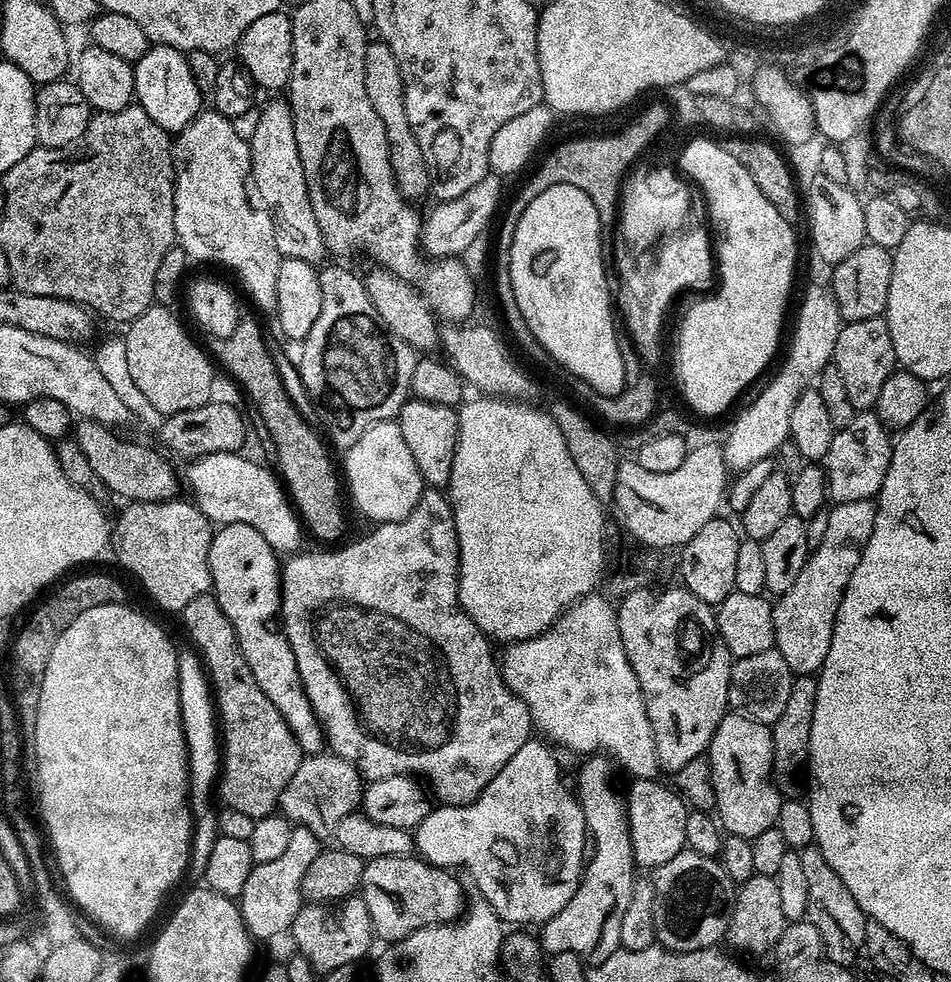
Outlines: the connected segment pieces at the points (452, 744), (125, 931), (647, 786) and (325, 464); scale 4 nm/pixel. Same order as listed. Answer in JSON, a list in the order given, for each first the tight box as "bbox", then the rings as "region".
[{"bbox":[279,487,533,804],"region":[[[425,487],[424,493],[418,498],[418,506],[414,506],[414,510],[410,510],[406,518],[389,524],[376,524],[373,529],[373,532],[366,533],[361,540],[356,540],[353,544],[341,543],[336,546],[341,548],[336,548],[333,552],[301,550],[283,561],[280,573],[279,615],[279,619],[284,620],[283,634],[294,650],[300,681],[306,690],[306,698],[323,727],[324,739],[331,755],[346,758],[359,770],[365,781],[415,776],[426,781],[431,795],[435,799],[437,796],[440,804],[468,804],[484,793],[486,786],[490,786],[490,782],[498,774],[498,770],[502,770],[502,766],[506,766],[506,762],[510,762],[514,753],[533,735],[532,715],[526,702],[522,702],[522,698],[518,698],[518,694],[514,694],[514,690],[506,686],[500,673],[497,653],[492,653],[493,645],[489,637],[484,635],[484,631],[460,605],[458,538],[452,504],[447,495],[441,489]]]},{"bbox":[31,603,194,940],"region":[[[127,603],[123,604],[107,604],[106,606],[94,606],[90,610],[86,610],[82,614],[78,614],[78,618],[74,618],[74,622],[70,622],[70,626],[66,626],[66,630],[62,634],[62,638],[58,638],[58,642],[54,642],[54,650],[50,654],[50,662],[46,666],[44,675],[39,677],[38,695],[40,701],[36,707],[36,726],[31,733],[32,740],[36,743],[36,780],[40,783],[40,812],[44,815],[43,831],[46,833],[47,843],[52,843],[52,848],[56,851],[56,864],[60,867],[60,876],[64,879],[64,884],[68,887],[67,895],[72,895],[71,903],[77,908],[80,907],[90,919],[96,924],[101,924],[108,932],[113,932],[116,936],[121,936],[124,940],[132,940],[152,919],[156,916],[156,911],[160,908],[160,903],[164,900],[164,895],[175,886],[180,880],[180,875],[188,872],[188,861],[192,850],[192,837],[194,835],[194,821],[192,819],[192,809],[190,807],[190,793],[188,791],[188,743],[184,740],[184,724],[182,722],[182,714],[180,713],[180,679],[178,678],[178,648],[172,645],[172,640],[151,620],[148,616],[143,616],[140,612],[128,608]]]},{"bbox":[626,779,689,870],"region":[[[659,779],[631,781],[626,791],[626,811],[628,814],[628,829],[632,853],[641,869],[655,870],[661,868],[674,854],[685,851],[686,848],[686,818],[689,807],[680,797],[675,787],[660,784]]]},{"bbox":[215,318,344,541],"region":[[[241,318],[238,326],[234,326],[234,334],[219,337],[215,344],[215,359],[218,364],[220,359],[221,366],[240,383],[241,390],[252,399],[252,404],[276,447],[275,467],[303,527],[307,531],[309,528],[320,540],[339,541],[339,536],[344,532],[344,504],[340,501],[342,480],[338,475],[337,465],[336,468],[332,465],[329,445],[322,436],[320,441],[319,434],[304,421],[303,414],[296,409],[296,404],[276,369],[276,360],[264,341],[264,332],[260,329],[259,322]]]}]

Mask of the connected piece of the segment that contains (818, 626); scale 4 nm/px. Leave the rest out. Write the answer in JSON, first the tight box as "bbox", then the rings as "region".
{"bbox":[772,500,876,676],"region":[[[872,500],[836,504],[828,513],[826,535],[816,548],[809,551],[808,560],[802,566],[794,586],[775,597],[772,606],[776,631],[775,649],[781,652],[796,676],[819,673],[822,662],[826,662],[842,594],[850,582],[850,574],[854,574],[854,566],[858,566],[862,558],[870,530],[874,530],[875,517],[876,505]]]}

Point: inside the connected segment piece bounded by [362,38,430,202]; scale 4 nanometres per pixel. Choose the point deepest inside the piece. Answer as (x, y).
(384, 86)

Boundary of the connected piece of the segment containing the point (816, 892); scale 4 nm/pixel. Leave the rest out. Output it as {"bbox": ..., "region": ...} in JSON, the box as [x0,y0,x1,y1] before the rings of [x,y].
{"bbox":[799,846,868,966],"region":[[[809,846],[799,849],[799,853],[802,871],[806,873],[806,886],[810,890],[809,896],[806,897],[806,919],[815,926],[818,934],[822,934],[822,942],[826,946],[828,957],[841,966],[852,966],[856,955],[861,955],[864,947],[868,920],[858,902],[854,902],[854,894],[846,890],[846,882],[838,878],[838,873],[830,867],[830,862],[826,862],[820,848]]]}

